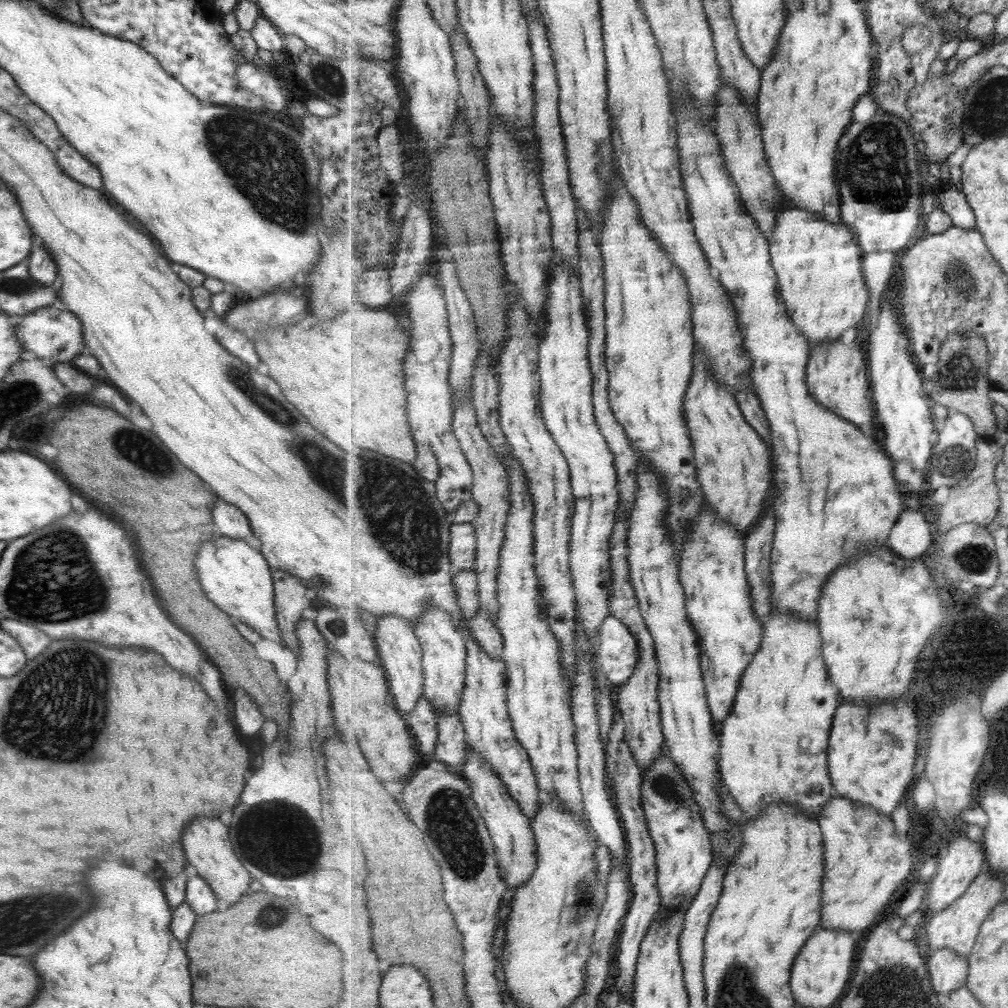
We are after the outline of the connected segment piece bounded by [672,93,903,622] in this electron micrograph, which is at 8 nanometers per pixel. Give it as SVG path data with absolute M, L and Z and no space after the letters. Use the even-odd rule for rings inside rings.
M685 93L682 97L673 100L674 115L677 121L677 132L679 132L679 147L681 164L680 169L684 177L684 189L687 192L689 198L689 211L693 214L693 227L695 227L697 239L699 239L702 248L705 251L705 256L708 257L709 263L713 266L714 272L717 274L717 278L721 281L728 290L728 294L732 297L732 301L737 308L737 320L740 323L740 334L745 337L745 349L748 355L752 357L752 388L745 389L744 391L737 391L737 402L740 405L740 409L744 413L745 420L752 424L752 427L763 436L765 444L771 448L773 463L775 466L776 486L773 490L773 494L768 500L768 510L761 515L760 523L756 524L756 527L752 528L752 531L748 532L748 535L744 539L744 545L746 546L746 569L748 571L748 579L752 585L752 597L753 606L756 608L756 615L760 616L760 619L766 621L772 613L772 609L789 613L798 617L805 617L818 622L818 616L820 615L820 596L823 595L824 586L828 582L828 578L832 577L832 574L845 563L848 563L853 557L868 553L873 548L880 547L881 544L886 545L892 528L896 526L896 520L903 512L903 502L901 502L901 492L899 492L899 486L897 486L897 480L893 476L893 463L889 453L884 449L884 446L875 439L869 432L866 432L859 428L856 424L850 423L849 420L845 420L841 415L829 410L826 406L818 403L812 393L809 392L808 383L806 378L808 377L808 362L812 352L811 343L805 338L804 332L792 321L792 317L789 316L789 310L787 308L784 296L781 296L780 283L778 281L776 269L773 267L772 256L770 253L769 240L764 236L764 232L761 232L757 222L748 214L744 201L741 199L740 188L737 186L736 181L732 177L732 173L724 159L724 153L722 152L722 146L720 140L717 138L715 130L712 125L708 125L705 119L702 119L702 112L698 109L698 106L694 103L694 98ZM845 490L851 490L851 492L857 492L861 494L859 496L859 504L845 504L845 508L837 510L837 500L841 498L841 494Z

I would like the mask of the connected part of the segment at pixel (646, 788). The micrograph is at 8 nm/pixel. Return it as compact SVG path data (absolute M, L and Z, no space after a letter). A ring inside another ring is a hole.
M663 754L661 760L657 760L657 764L642 775L642 805L649 833L657 849L662 906L686 913L696 900L715 859L711 832L705 828L702 808L696 801L696 790L667 754Z

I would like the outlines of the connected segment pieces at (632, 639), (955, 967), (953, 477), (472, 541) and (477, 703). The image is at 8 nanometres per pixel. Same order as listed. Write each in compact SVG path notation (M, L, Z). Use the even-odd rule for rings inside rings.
M612 614L600 628L600 669L611 684L627 683L640 662L640 641L631 629Z
M940 948L931 952L927 958L933 988L944 999L965 986L969 974L966 958L967 956L959 956L952 948Z
M956 413L947 416L941 428L940 439L934 446L929 464L928 482L931 491L937 491L941 486L952 488L964 480L975 468L977 462L977 439L980 433L976 431L974 422L966 414ZM937 464L937 466L935 466Z
M453 523L450 532L450 559L452 563L457 565L460 570L475 569L478 544L474 525L472 523Z
M457 625L468 647L468 679L461 701L460 719L468 736L470 750L480 752L493 767L505 782L509 794L521 805L521 812L530 820L537 819L544 794L540 790L529 753L517 740L516 729L508 712L508 665L502 659L490 657L467 627Z

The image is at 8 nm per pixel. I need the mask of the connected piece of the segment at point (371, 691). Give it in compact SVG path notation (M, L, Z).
M329 649L326 655L327 665L327 685L328 694L331 700L330 706L333 710L333 720L335 720L335 728L341 732L341 738L345 740L345 736L351 740L355 740L363 754L367 756L375 776L381 782L391 782L397 778L406 778L409 772L413 770L415 764L415 746L413 746L413 736L409 734L407 723L403 720L403 714L399 714L397 708L393 708L389 704L389 684L385 678L385 671L381 663L364 661L359 658L343 658L339 653Z

